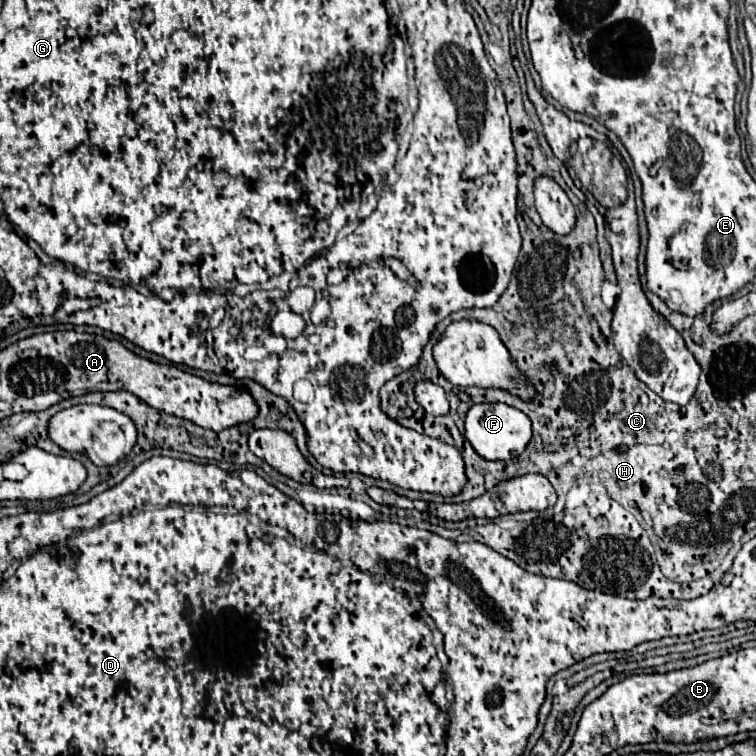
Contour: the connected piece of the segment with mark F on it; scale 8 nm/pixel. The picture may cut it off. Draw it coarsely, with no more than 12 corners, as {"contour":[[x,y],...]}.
{"contour":[[474,404],[464,436],[486,460],[510,460],[532,438],[508,404]]}

